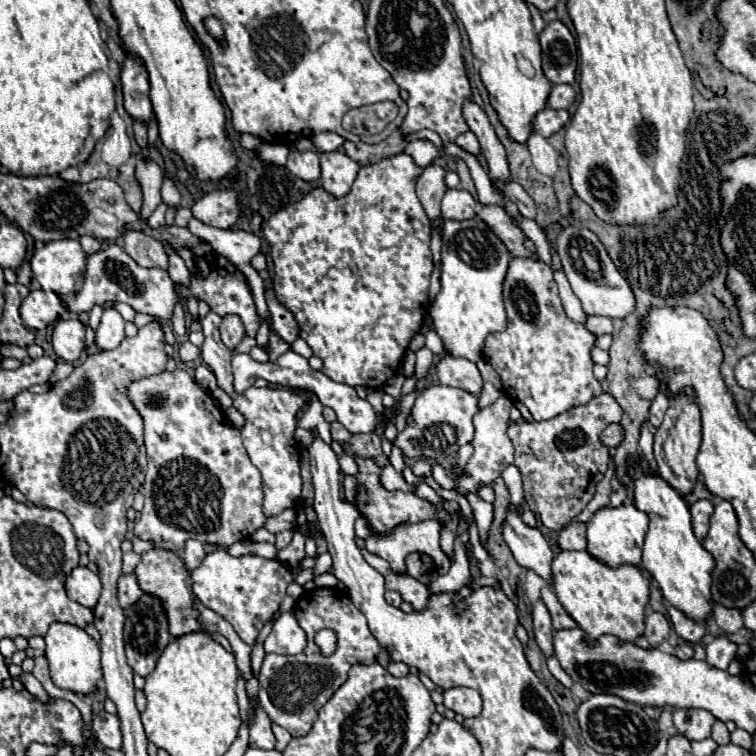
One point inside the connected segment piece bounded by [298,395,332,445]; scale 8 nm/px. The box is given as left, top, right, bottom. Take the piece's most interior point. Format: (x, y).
(313, 419)

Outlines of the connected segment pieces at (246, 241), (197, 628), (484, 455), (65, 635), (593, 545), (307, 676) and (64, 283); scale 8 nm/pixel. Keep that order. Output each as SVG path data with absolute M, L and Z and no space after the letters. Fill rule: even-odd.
M192 218L188 222L188 230L194 236L200 236L206 244L210 244L214 252L230 258L230 262L234 262L244 272L250 288L254 290L254 302L256 302L260 318L262 318L262 326L258 330L256 342L262 350L266 350L266 344L268 344L268 324L266 324L268 306L264 300L264 282L258 276L258 272L250 266L252 256L256 256L260 252L260 246L262 246L260 236L256 236L254 232L244 232L244 230L218 230L218 228L212 228L212 226L198 222L196 218Z
M152 548L148 552L142 552L140 556L142 556L142 560L138 562L138 566L134 570L134 574L138 578L138 586L142 592L146 592L162 602L170 636L180 638L180 636L192 634L192 632L208 632L200 624L200 610L194 604L194 592L190 588L190 574L188 574L182 558L176 552L162 550L162 548Z
M500 396L492 406L480 410L476 416L474 416L474 440L472 440L472 446L474 446L474 454L472 458L468 460L468 464L462 468L462 476L460 478L454 478L454 484L456 484L456 492L466 496L468 492L472 494L478 494L482 486L490 486L502 472L506 466L514 464L514 446L510 442L510 438L506 436L506 428L508 428L508 414L510 414L510 406L512 406L512 400L508 396Z
M54 622L48 628L46 640L46 658L50 664L52 682L60 688L72 690L76 694L88 694L96 690L96 682L102 678L100 668L100 646L78 626Z
M622 504L618 508L602 508L588 522L588 552L610 568L618 566L640 566L642 564L642 542L648 530L648 518L634 504Z
M314 588L304 592L294 606L294 616L300 628L306 632L308 646L296 656L280 656L280 654L266 654L260 670L260 690L258 698L264 712L270 716L272 722L286 728L294 738L306 736L312 728L314 720L318 718L318 702L326 702L334 690L346 680L350 666L374 662L380 650L380 644L372 636L364 614L350 602L348 592L340 588ZM320 628L332 628L338 636L338 648L332 656L322 656L318 646L312 642L312 636Z
M58 240L38 248L30 264L42 290L64 296L78 290L84 278L86 254L78 240Z

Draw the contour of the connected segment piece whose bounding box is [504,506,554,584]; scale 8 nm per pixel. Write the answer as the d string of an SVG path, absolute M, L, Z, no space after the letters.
M510 506L508 518L504 522L504 540L510 546L516 562L536 572L540 578L544 578L548 584L552 584L552 550L538 528L528 528L516 510L516 506Z

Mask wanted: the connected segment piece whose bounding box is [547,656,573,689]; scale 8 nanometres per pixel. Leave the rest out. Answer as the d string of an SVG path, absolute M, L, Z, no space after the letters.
M556 656L547 658L547 666L551 674L560 681L566 688L571 689L573 687L573 680L564 672Z

